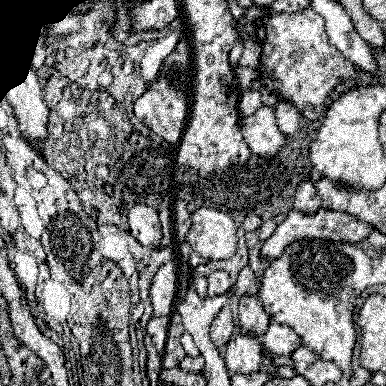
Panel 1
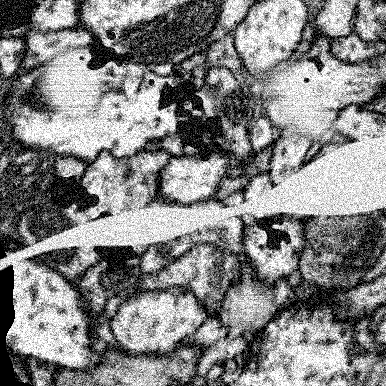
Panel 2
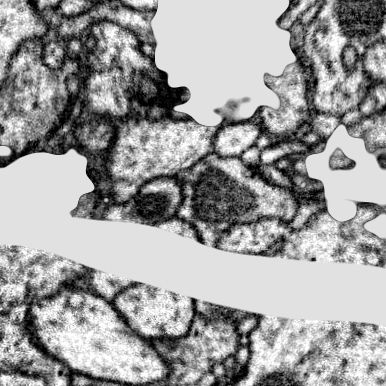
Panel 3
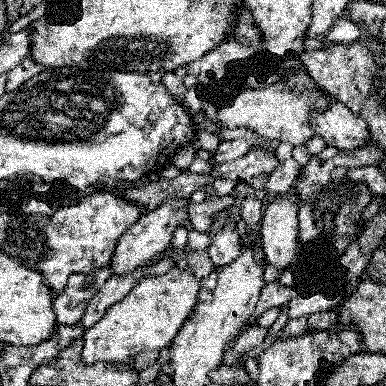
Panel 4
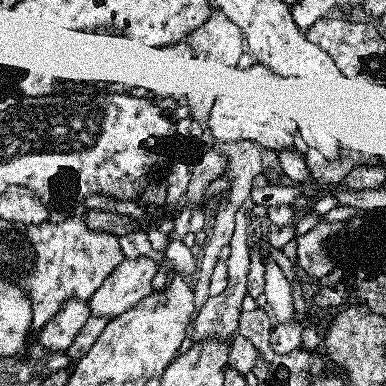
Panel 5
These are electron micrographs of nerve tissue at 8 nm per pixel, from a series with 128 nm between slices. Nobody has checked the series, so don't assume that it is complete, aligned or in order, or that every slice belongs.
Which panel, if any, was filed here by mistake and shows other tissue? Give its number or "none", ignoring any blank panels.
1

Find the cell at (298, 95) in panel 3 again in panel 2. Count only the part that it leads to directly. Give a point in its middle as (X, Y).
(270, 34)

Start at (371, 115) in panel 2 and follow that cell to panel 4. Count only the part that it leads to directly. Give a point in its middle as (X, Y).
(338, 126)

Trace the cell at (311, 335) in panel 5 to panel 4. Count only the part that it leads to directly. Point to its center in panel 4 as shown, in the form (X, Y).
(324, 320)

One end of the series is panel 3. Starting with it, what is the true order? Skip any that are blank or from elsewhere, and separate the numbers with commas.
3, 2, 4, 5

